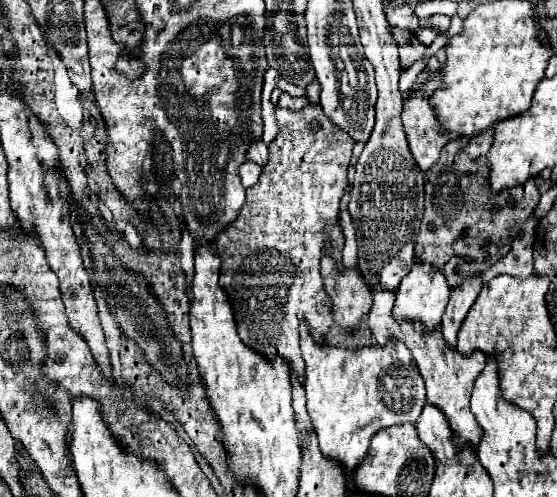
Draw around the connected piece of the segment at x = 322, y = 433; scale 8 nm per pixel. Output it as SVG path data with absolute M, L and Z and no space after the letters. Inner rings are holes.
M307 326L301 330L301 352L303 360L307 364L307 412L313 420L317 438L319 438L319 450L327 460L335 460L341 464L343 472L353 472L361 460L367 456L371 438L383 430L391 428L403 422L417 422L417 418L423 412L425 406L425 390L423 390L423 378L419 378L419 370L415 370L415 362L411 362L411 352L407 346L401 346L395 342L395 346L369 346L359 350L343 350L343 348L329 348L329 346L317 346L307 334Z

